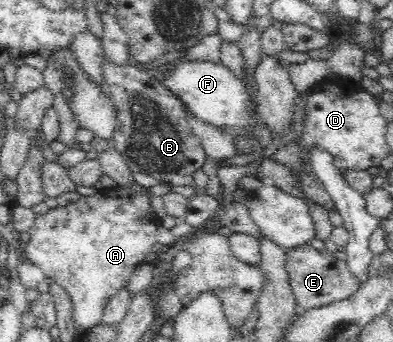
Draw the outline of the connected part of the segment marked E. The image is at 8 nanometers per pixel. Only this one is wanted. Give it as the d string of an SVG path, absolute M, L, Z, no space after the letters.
M301 245L297 249L283 249L287 281L298 310L311 309L349 298L358 289L358 279L351 273L344 260L322 252L311 245Z

